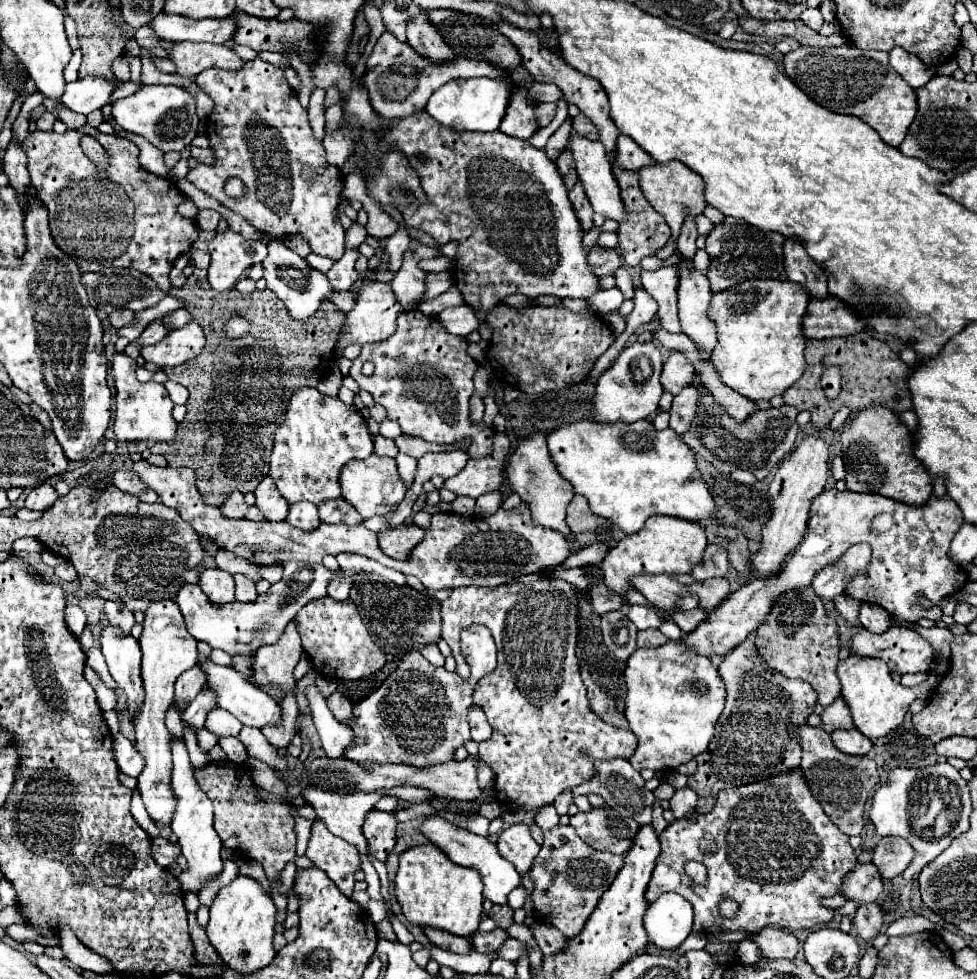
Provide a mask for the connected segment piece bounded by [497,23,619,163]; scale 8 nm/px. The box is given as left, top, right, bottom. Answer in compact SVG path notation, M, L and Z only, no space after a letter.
M497 23L497 29L499 29L507 39L511 39L511 43L519 49L519 53L521 53L521 57L523 57L523 67L535 77L535 81L541 81L541 83L555 83L555 85L563 91L565 101L577 105L579 111L585 113L585 115L593 121L593 125L599 129L599 141L605 145L607 157L609 157L609 161L613 163L613 161L615 161L615 151L617 151L617 137L619 137L619 131L617 131L615 123L613 123L611 117L609 117L609 103L607 103L607 95L605 95L601 83L599 83L597 79L587 77L587 75L581 75L577 69L565 65L559 55L551 53L549 49L545 49L545 47L541 45L541 41L539 41L539 37L537 37L535 33L517 29L517 27L509 25L509 23Z

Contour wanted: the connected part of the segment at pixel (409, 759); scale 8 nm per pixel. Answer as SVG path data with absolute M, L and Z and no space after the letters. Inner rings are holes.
M471 625L461 631L460 649L470 666L469 681L443 667L433 667L419 649L409 651L377 691L353 705L353 719L345 725L353 729L355 739L345 747L343 757L367 769L385 763L431 767L451 761L455 749L469 741L467 711L473 705L473 689L481 677L497 667L495 641L483 625Z

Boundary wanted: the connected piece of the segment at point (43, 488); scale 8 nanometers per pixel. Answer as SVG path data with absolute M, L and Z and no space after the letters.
M41 483L35 489L31 489L31 493L25 499L25 507L27 509L35 509L35 511L45 511L49 509L55 501L57 501L57 491L51 487L51 483Z

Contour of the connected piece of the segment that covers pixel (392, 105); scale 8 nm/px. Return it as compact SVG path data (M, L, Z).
M385 31L377 39L365 67L367 67L367 71L361 77L361 83L369 93L369 103L371 103L373 111L383 119L399 119L399 117L413 115L415 111L421 111L425 107L425 103L429 101L429 97L433 95L433 91L437 91L441 85L445 85L451 79L459 79L459 77L501 79L503 77L505 81L511 81L509 75L505 75L503 71L499 75L499 69L485 61L461 57L461 59L441 63L441 65L429 63L429 59L421 59L421 55L417 55L417 51L413 51L409 47L409 43L397 41L397 37L389 31Z

